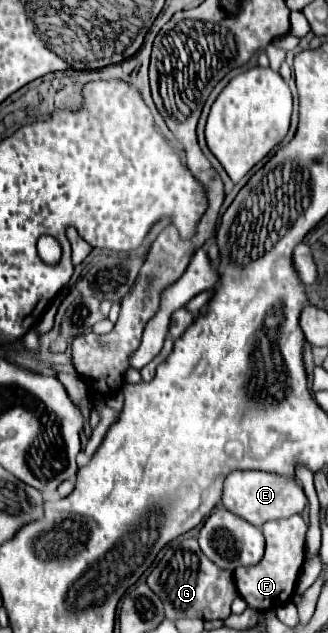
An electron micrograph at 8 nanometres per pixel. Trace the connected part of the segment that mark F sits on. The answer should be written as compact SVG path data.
M294 515L290 519L276 519L264 523L262 531L266 537L266 553L258 565L252 567L238 567L234 571L234 581L238 593L244 597L248 607L266 611L272 607L280 607L290 601L290 595L294 593L294 585L300 573L300 567L304 563L304 537L306 537L306 523L300 515Z

